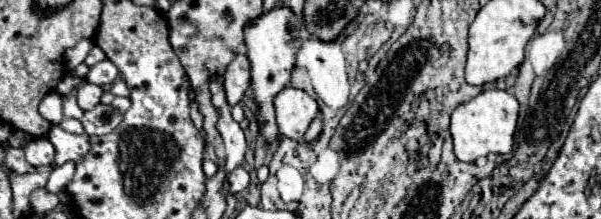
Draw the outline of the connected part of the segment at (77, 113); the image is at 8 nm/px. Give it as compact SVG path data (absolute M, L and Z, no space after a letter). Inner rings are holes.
M74 88L68 97L66 97L66 101L64 101L64 115L66 117L74 117L74 119L80 119L82 117L82 109L78 107L78 103L76 101L77 88Z

